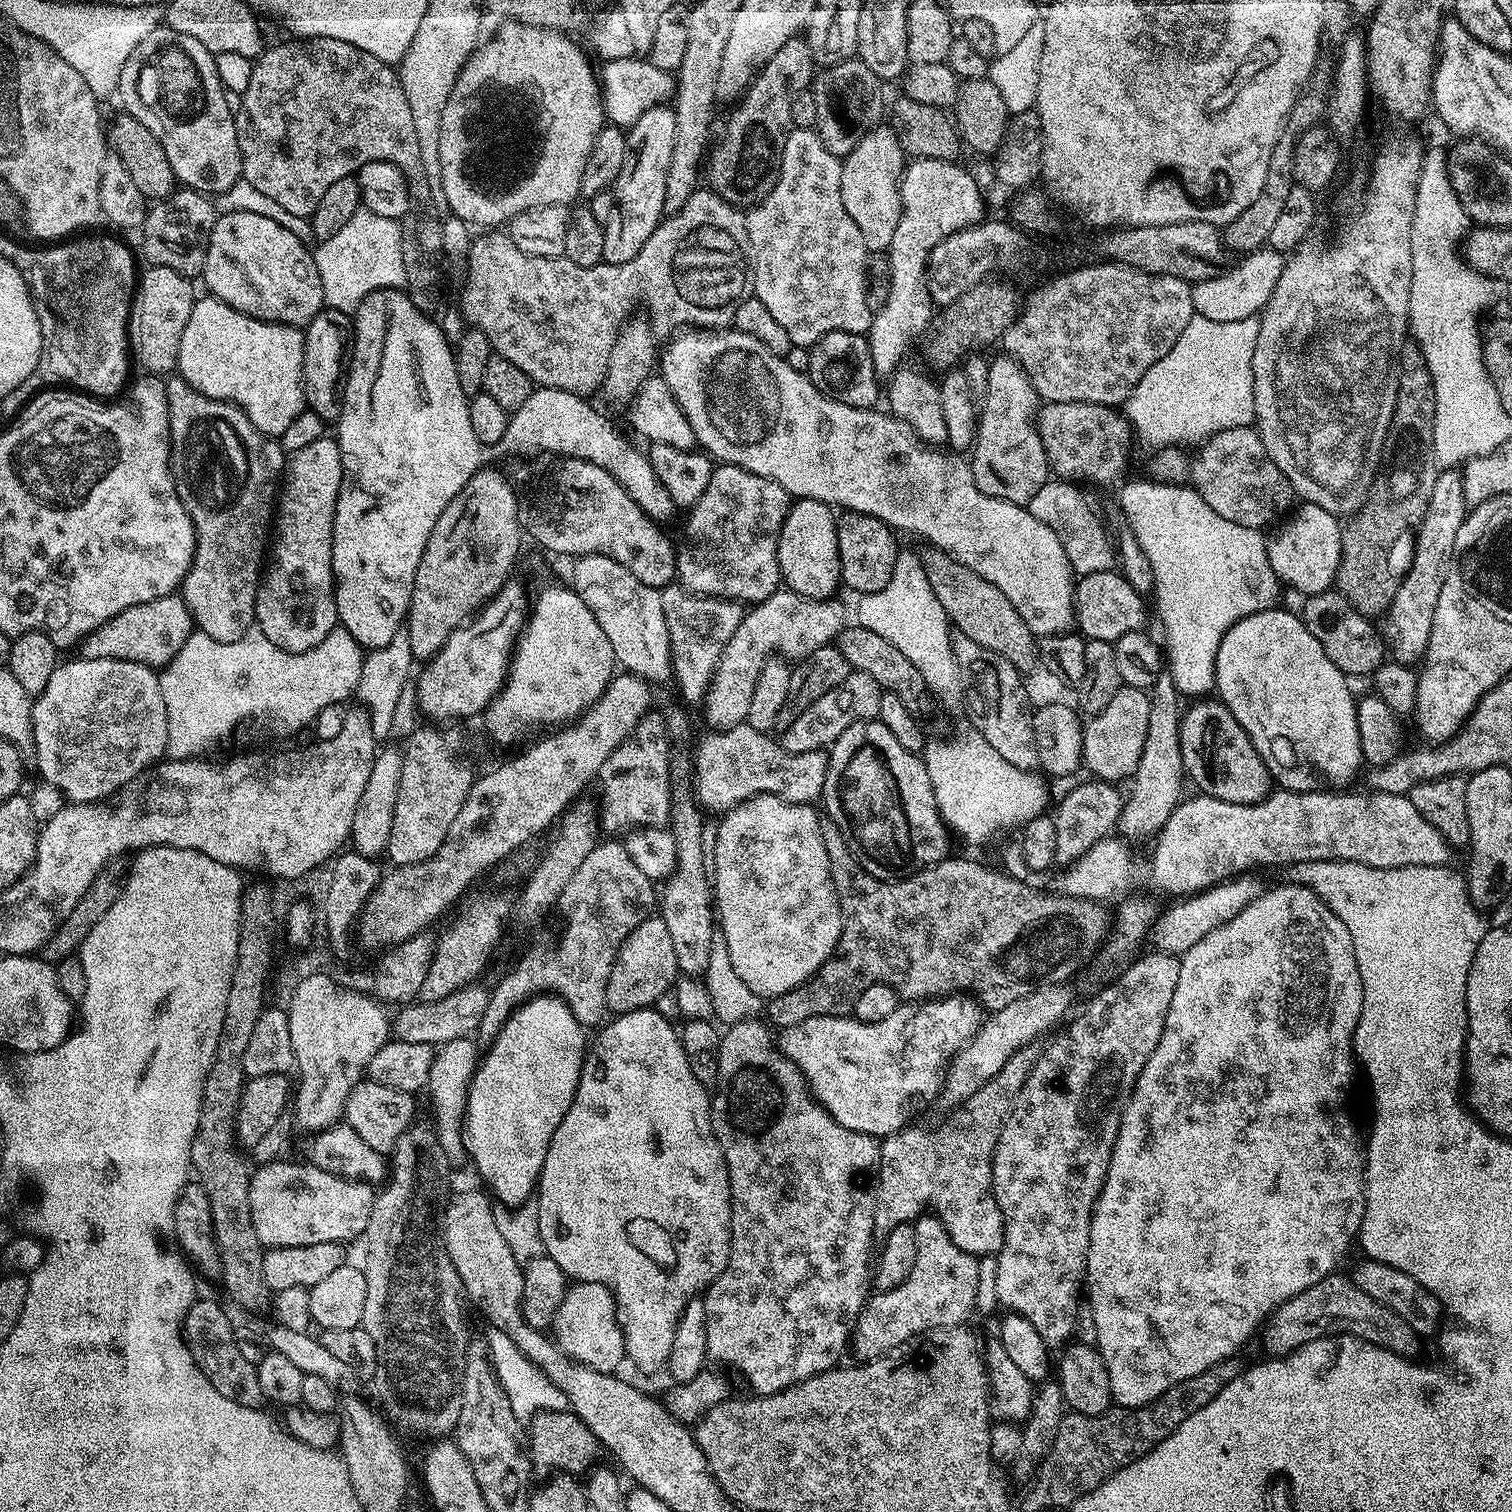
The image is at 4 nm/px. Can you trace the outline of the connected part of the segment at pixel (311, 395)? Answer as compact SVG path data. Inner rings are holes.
M323 307L320 313L303 329L302 378L304 403L307 411L318 414L325 422L335 422L342 414L348 368L352 365L352 338L354 320L349 313Z

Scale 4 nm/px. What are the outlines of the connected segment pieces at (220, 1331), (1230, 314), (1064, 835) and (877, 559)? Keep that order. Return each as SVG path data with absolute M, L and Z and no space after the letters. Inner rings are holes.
M198 1298L193 1302L184 1319L182 1339L192 1351L194 1362L204 1369L206 1378L214 1382L214 1390L218 1390L218 1394L230 1398L230 1402L238 1402L238 1406L259 1409L265 1407L266 1401L262 1394L262 1385L258 1382L256 1365L242 1358L236 1345L234 1323L232 1324L227 1310L218 1301Z
M1265 246L1237 259L1240 261L1236 265L1233 263L1220 275L1199 281L1192 290L1195 315L1205 316L1214 322L1238 322L1238 318L1250 318L1263 312L1274 286L1278 284L1278 274L1282 274L1285 259L1285 253Z
M1088 778L1085 784L1076 784L1060 800L1052 816L1055 831L1056 864L1067 866L1090 850L1099 840L1107 840L1120 823L1120 812L1124 808L1125 797L1115 783Z
M847 510L839 513L836 521L838 534L838 554L840 555L840 579L843 587L849 588L855 594L877 592L890 582L896 565L898 545L897 533L883 524L878 518L861 512Z

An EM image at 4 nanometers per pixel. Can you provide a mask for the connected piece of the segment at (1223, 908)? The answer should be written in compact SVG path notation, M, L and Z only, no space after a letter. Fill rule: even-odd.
M1241 874L1233 876L1231 880L1224 880L1221 884L1216 884L1212 888L1205 888L1202 892L1194 892L1190 896L1177 899L1168 909L1161 911L1157 915L1155 924L1152 925L1150 940L1153 940L1155 951L1171 952L1173 956L1183 956L1194 942L1200 942L1210 934L1210 930L1218 930L1234 914L1242 914L1254 898L1258 898L1266 891L1266 884L1259 880L1256 874Z

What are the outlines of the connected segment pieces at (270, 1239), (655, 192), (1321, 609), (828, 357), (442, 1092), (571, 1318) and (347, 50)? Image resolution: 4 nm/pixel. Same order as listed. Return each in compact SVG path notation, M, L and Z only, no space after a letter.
M307 1162L282 1163L259 1165L250 1176L250 1214L261 1244L268 1248L314 1246L314 1242L344 1244L355 1236L363 1237L370 1222L373 1185L344 1180Z
M659 104L646 110L646 114L642 114L642 118L638 118L638 122L627 129L628 153L614 185L616 210L604 229L603 263L630 262L630 258L634 258L638 250L642 250L646 238L650 238L661 220L665 219L666 174L670 174L670 158L674 158L677 134L676 110L668 104Z
M1339 590L1314 593L1304 602L1302 619L1306 630L1318 638L1322 650L1326 650L1326 658L1330 658L1330 662L1334 662L1334 666L1338 666L1338 670L1342 670L1345 676L1371 677L1385 663L1386 645L1377 625L1375 628L1372 625L1375 623L1369 617L1354 610L1354 606L1350 606L1350 602Z
M831 332L823 336L810 349L806 375L822 395L846 406L871 408L877 403L875 400L882 396L882 384L870 358L867 335L859 332Z
M471 1037L450 1040L439 1045L433 1053L430 1078L426 1090L432 1098L433 1128L438 1134L443 1153L446 1154L449 1163L452 1164L464 1162L466 1158L463 1137L466 1098L479 1058L479 1047Z
M576 1282L569 1287L564 1294L562 1306L558 1306L556 1317L552 1320L550 1332L557 1346L570 1359L577 1360L579 1364L585 1364L588 1368L599 1372L615 1373L616 1367L622 1362L625 1363L624 1329L620 1326L620 1316L616 1312L616 1297L613 1296L610 1289L598 1282Z
M315 37L307 41L304 49L298 44L278 44L274 48L265 47L260 55L255 57L250 74L250 86L246 86L243 95L242 109L242 135L240 136L240 157L242 158L242 178L250 182L250 186L255 186L261 194L266 194L273 202L278 202L278 206L283 206L288 213L298 214L307 218L312 217L314 210L318 210L322 201L322 194L326 193L338 178L355 176L366 162L378 162L379 160L389 160L400 169L405 180L408 182L408 198L410 210L400 220L400 233L402 234L402 263L406 265L406 289L409 298L414 302L414 306L419 312L436 314L440 308L440 279L444 276L444 264L446 257L442 246L443 219L436 210L433 200L434 184L428 181L428 176L424 173L424 160L426 153L419 148L418 133L414 130L414 117L410 114L409 103L403 94L402 82L397 69L391 64L384 64L374 54L366 54L366 50L358 50L356 46L350 46L348 42L338 42L334 38Z

